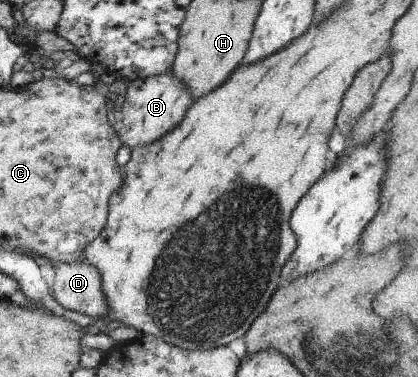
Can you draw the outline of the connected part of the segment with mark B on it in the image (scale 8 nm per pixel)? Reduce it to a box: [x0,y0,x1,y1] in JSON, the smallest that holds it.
[116,71,192,150]

